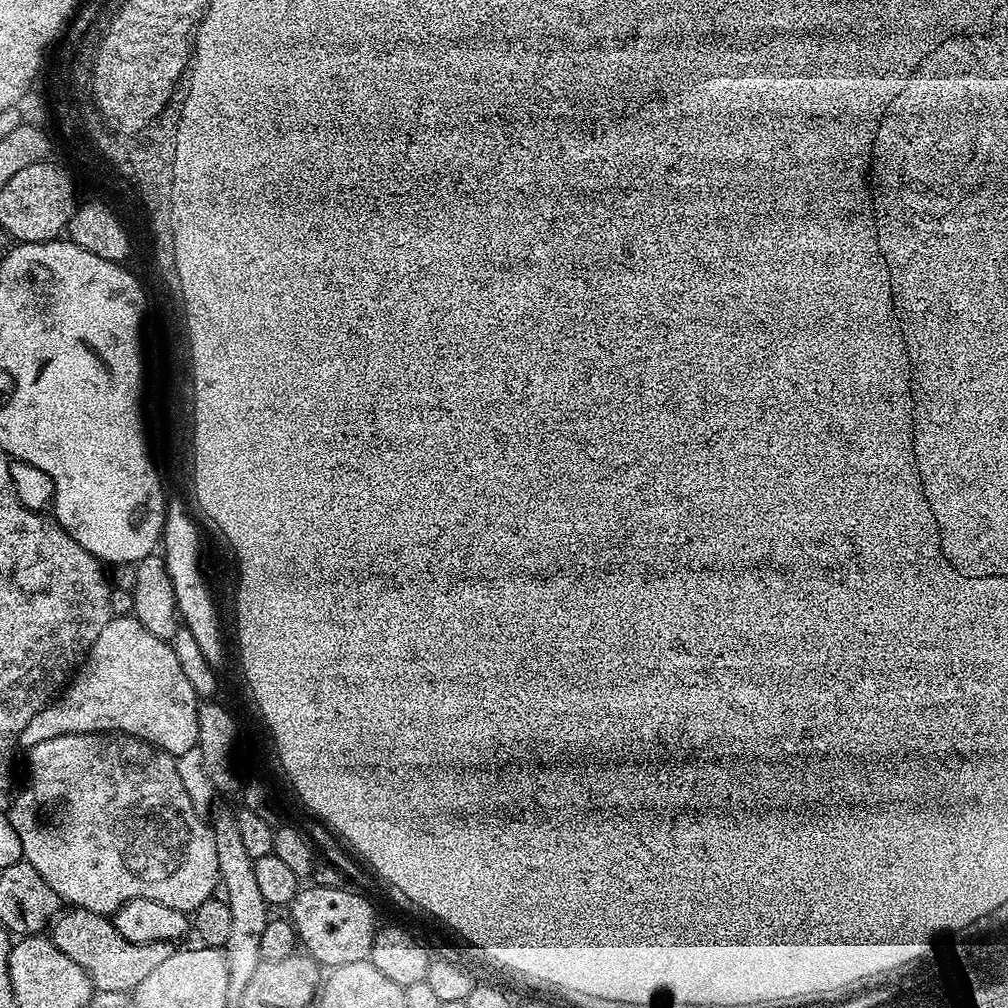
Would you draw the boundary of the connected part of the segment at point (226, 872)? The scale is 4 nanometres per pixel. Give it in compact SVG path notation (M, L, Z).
M220 808L216 817L211 817L210 827L214 834L214 851L218 853L219 883L222 896L227 901L231 913L230 938L226 945L229 966L229 993L239 994L244 991L244 983L254 974L260 965L260 939L270 919L270 905L262 896L255 874L255 859L246 850L242 842L237 813L228 808Z

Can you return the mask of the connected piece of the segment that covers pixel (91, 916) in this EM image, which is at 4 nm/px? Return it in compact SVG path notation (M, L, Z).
M69 907L67 910L61 911L58 919L51 925L50 939L62 954L69 955L78 966L88 972L93 985L99 991L132 992L142 982L142 978L146 978L146 974L154 974L154 969L163 960L170 958L170 954L174 951L171 943L146 942L139 944L138 942L126 942L126 938L122 938L122 934L118 934L118 930L109 917L94 914L93 911L87 911L85 908Z

